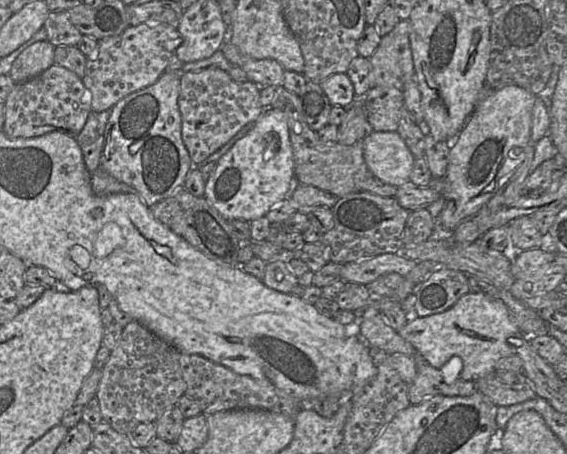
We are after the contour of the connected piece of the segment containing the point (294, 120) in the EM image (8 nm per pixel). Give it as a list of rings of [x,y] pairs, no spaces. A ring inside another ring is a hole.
[[[280,88],[272,107],[281,110],[287,117],[295,163],[295,178],[299,183],[317,187],[338,198],[362,191],[363,182],[373,176],[364,161],[363,140],[352,145],[343,145],[338,141],[323,142],[317,132],[307,124],[299,96],[285,88]]]

